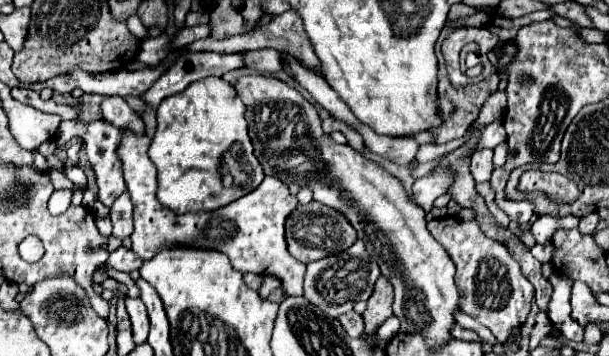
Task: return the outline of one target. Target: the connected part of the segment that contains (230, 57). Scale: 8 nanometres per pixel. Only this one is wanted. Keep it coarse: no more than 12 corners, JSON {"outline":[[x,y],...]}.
{"outline":[[184,53],[140,95],[146,109],[210,75],[244,67],[244,53]]}

